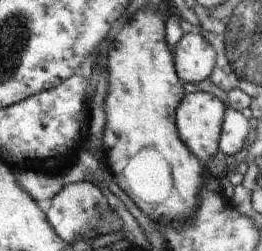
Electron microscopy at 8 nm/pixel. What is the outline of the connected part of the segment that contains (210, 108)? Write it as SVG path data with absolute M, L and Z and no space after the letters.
M205 91L185 93L178 105L175 121L180 140L196 155L202 164L219 150L219 140L222 132L222 121L227 106L214 94Z

